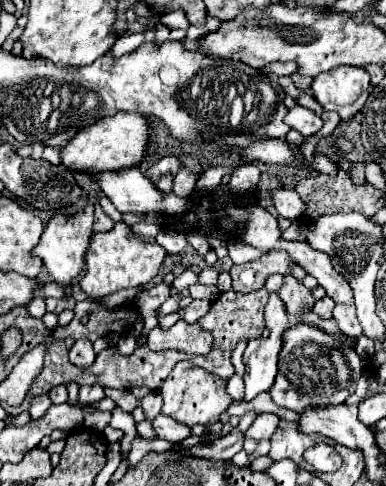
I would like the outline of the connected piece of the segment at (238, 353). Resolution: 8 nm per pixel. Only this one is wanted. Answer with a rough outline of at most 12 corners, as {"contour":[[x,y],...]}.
{"contour":[[248,340],[238,343],[232,353],[232,364],[235,372],[243,376],[245,365],[242,356]]}

